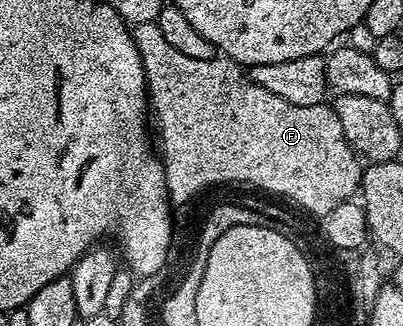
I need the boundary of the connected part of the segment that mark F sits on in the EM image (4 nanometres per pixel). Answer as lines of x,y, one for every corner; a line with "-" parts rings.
155,22
133,27
132,38
143,62
149,103
159,119
160,138
164,144
164,182
173,207
188,203
210,186
250,184
288,198
317,218
323,218
359,191
363,181
362,164
345,139
341,121
331,105
324,102
296,105
280,94
254,84
232,58
217,56
199,60
185,56
166,42
166,36

